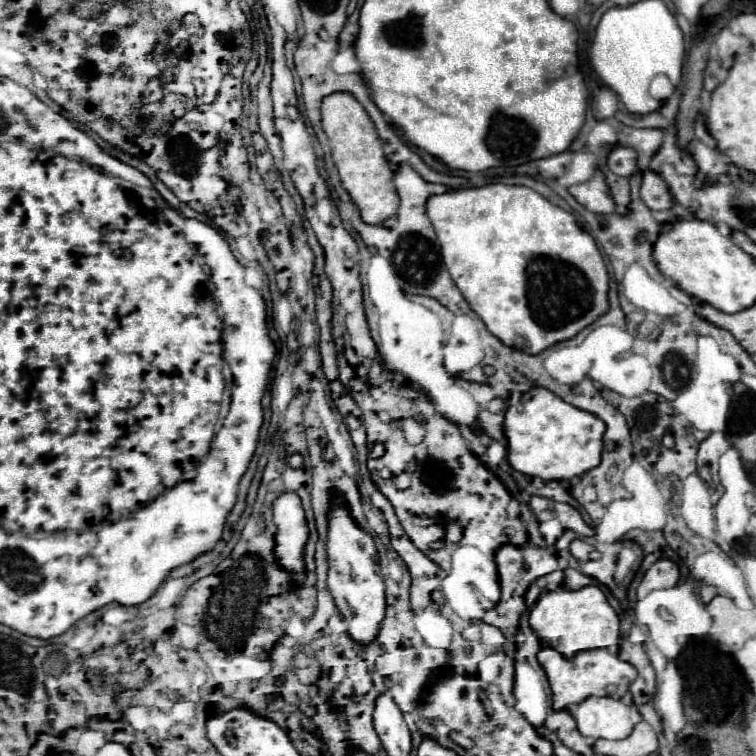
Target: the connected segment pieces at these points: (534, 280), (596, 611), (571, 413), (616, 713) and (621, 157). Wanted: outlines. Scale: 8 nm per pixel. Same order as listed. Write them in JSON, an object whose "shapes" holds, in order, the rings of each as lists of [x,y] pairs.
{"shapes":[[[[488,184],[482,188],[450,190],[450,192],[440,194],[440,196],[430,196],[428,204],[426,204],[426,212],[428,212],[428,218],[434,226],[434,230],[436,230],[440,250],[442,250],[442,258],[444,258],[444,264],[446,264],[452,280],[456,282],[458,290],[462,292],[462,296],[466,298],[470,308],[484,320],[486,328],[496,338],[500,338],[506,346],[522,350],[526,354],[538,354],[538,352],[550,348],[552,344],[574,338],[582,328],[592,324],[598,316],[602,316],[608,310],[608,270],[606,270],[606,264],[604,264],[604,260],[596,248],[596,242],[592,240],[592,236],[588,232],[584,232],[578,226],[576,218],[570,212],[562,210],[560,206],[554,206],[552,202],[542,198],[536,190],[526,188],[526,186],[508,186],[508,184]]],[[[584,586],[580,590],[556,590],[542,592],[534,608],[530,610],[530,628],[550,648],[570,658],[582,650],[616,648],[620,642],[620,620],[606,596],[596,586]]],[[[532,388],[522,394],[518,406],[510,406],[504,414],[504,436],[508,444],[508,464],[542,480],[570,480],[582,476],[600,464],[604,422],[584,412],[546,388]]],[[[586,698],[574,708],[574,720],[578,732],[590,738],[622,740],[634,728],[630,708],[614,698]]],[[[614,146],[606,160],[608,168],[618,176],[630,176],[636,170],[636,152],[626,146]]]]}

